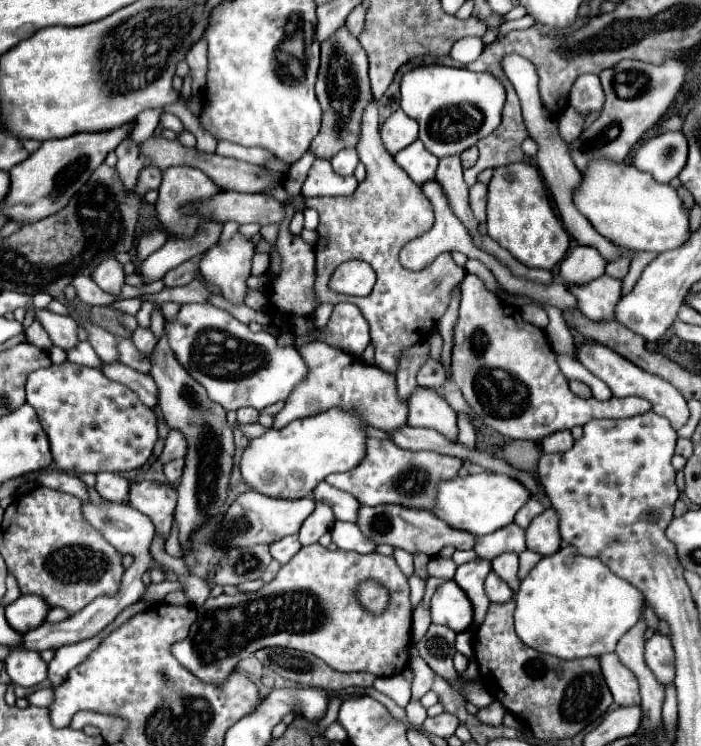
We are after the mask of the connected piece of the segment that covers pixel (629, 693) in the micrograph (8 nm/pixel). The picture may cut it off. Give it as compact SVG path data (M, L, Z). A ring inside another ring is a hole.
M607 653L599 657L601 673L605 677L605 683L609 691L613 693L613 699L617 705L639 705L639 685L635 675L619 661L615 653Z

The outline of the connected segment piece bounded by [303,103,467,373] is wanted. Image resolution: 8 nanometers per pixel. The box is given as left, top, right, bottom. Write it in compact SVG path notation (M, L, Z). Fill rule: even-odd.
M371 103L361 121L357 153L367 167L367 179L359 183L353 195L347 197L307 197L303 207L311 207L319 213L319 239L317 253L317 297L319 303L355 303L371 327L371 341L375 343L375 365L383 371L395 373L397 359L403 349L429 339L437 321L449 307L453 289L463 281L465 267L459 267L449 253L437 255L437 259L421 271L401 267L401 247L427 233L433 227L433 207L407 173L393 161L379 137L377 105ZM351 259L367 261L377 273L377 283L367 297L353 297L337 293L329 287L335 269Z

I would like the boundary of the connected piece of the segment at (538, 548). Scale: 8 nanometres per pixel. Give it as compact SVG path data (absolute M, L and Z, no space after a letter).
M545 509L527 527L527 549L539 555L553 555L561 547L559 519L555 509Z

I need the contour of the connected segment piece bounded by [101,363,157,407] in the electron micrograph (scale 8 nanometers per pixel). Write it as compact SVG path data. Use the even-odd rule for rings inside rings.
M103 363L101 373L105 377L111 377L111 381L123 383L131 391L135 391L143 405L147 405L147 407L157 405L157 385L151 379L151 375L139 373L139 371L127 367L127 365L121 365L121 363Z

